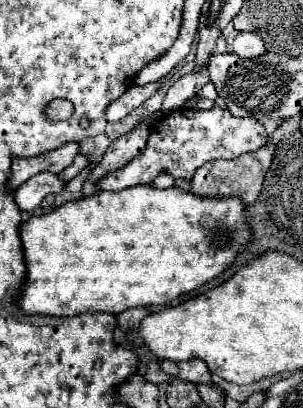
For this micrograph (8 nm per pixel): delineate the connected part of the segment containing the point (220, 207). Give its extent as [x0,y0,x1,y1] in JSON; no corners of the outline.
[17,186,251,316]

